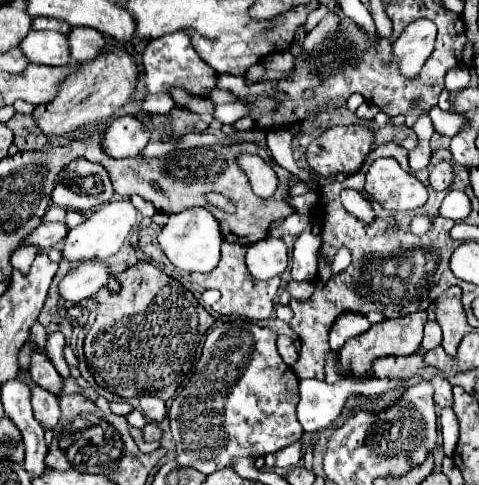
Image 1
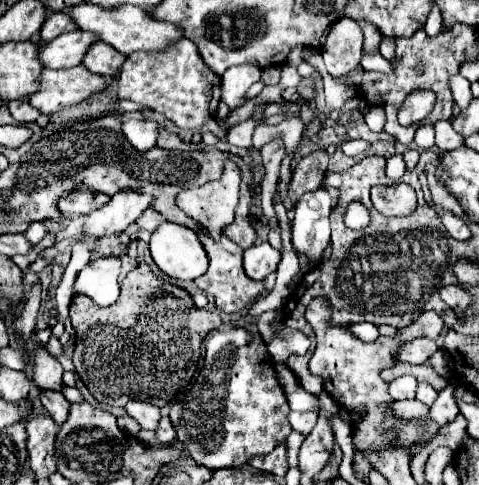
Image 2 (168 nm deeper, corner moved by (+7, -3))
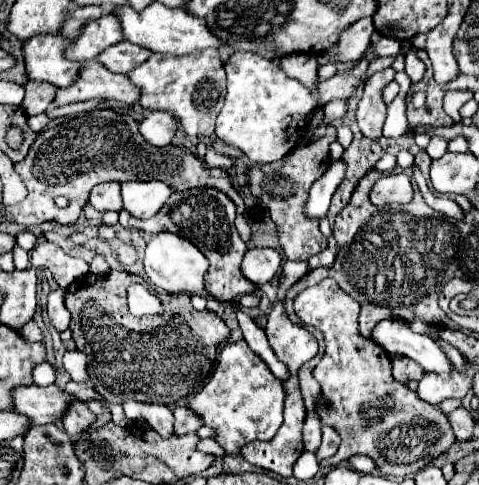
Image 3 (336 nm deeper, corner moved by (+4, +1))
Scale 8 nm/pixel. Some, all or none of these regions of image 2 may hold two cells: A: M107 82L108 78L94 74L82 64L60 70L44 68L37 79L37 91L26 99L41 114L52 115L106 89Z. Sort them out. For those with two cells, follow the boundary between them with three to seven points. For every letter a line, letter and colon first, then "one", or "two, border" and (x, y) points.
A: one

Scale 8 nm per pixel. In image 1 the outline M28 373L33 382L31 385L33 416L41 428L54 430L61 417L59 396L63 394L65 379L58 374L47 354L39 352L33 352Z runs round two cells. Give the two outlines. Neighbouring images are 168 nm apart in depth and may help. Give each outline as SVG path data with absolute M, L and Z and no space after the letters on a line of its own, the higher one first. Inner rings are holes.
M33 352L28 373L33 384L46 389L53 396L59 397L63 394L65 379L58 374L47 354Z
M33 384L31 385L31 405L33 416L38 420L41 428L54 430L61 417L59 397Z

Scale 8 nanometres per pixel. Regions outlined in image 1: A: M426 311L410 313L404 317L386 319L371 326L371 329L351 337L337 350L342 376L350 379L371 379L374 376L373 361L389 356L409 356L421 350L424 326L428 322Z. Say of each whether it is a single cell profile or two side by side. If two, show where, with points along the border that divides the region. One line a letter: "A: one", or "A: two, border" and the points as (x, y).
A: one

